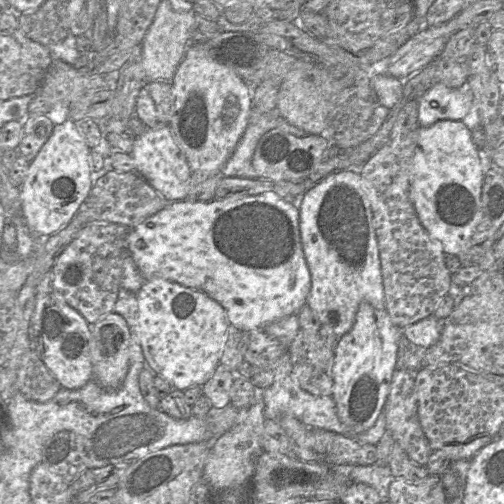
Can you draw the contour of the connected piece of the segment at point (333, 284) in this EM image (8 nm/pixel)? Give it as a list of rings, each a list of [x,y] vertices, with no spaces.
[[[340,170],[309,188],[299,208],[302,247],[311,285],[306,304],[338,338],[349,332],[362,302],[385,309],[383,276],[373,212],[359,173]]]

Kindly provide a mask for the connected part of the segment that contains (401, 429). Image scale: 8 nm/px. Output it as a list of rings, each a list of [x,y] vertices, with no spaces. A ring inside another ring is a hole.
[[[408,369],[395,370],[384,407],[384,413],[386,418],[386,430],[390,432],[393,440],[399,443],[414,463],[425,467],[433,450],[421,428],[418,418],[415,373],[416,372]]]

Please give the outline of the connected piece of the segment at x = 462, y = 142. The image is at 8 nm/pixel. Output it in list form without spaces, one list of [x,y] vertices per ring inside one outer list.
[[[452,120],[419,126],[411,167],[410,199],[420,223],[445,254],[459,255],[481,222],[483,182],[479,152],[468,127]]]

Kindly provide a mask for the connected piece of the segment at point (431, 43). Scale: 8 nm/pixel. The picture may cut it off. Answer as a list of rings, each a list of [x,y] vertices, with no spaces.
[[[456,16],[447,22],[424,28],[389,57],[372,64],[377,74],[401,79],[424,68],[443,51],[457,30]]]

